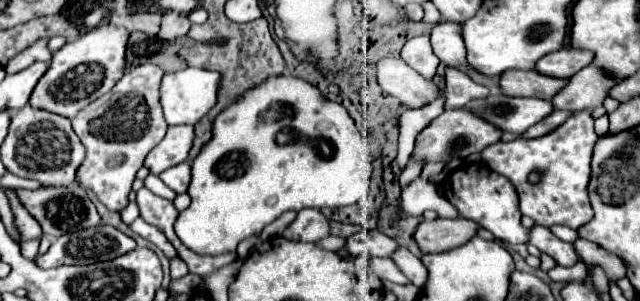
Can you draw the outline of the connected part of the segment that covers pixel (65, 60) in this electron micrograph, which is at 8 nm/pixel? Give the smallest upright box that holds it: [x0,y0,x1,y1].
[30,25,128,117]

